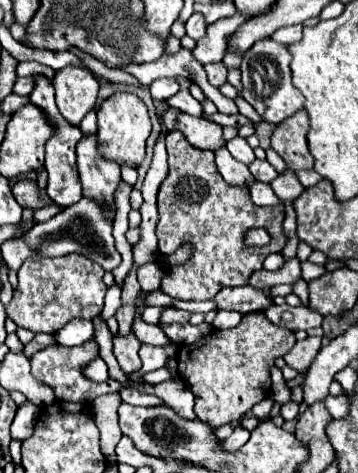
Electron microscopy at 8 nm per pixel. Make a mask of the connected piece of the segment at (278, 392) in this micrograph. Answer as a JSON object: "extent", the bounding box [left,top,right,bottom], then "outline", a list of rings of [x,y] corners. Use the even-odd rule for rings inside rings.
{"extent":[270,366,291,404],"outline":[[[273,366],[270,374],[272,380],[272,399],[275,399],[280,404],[289,402],[291,399],[291,389],[286,386],[281,370]]]}

